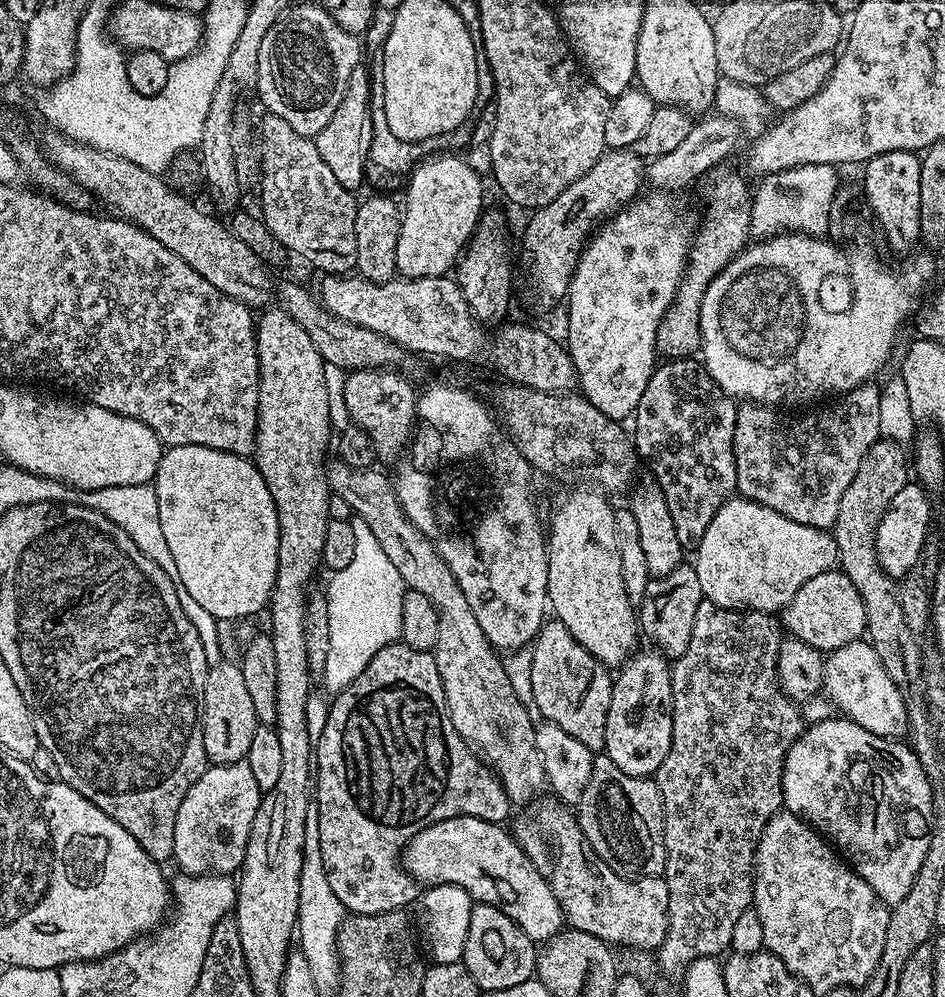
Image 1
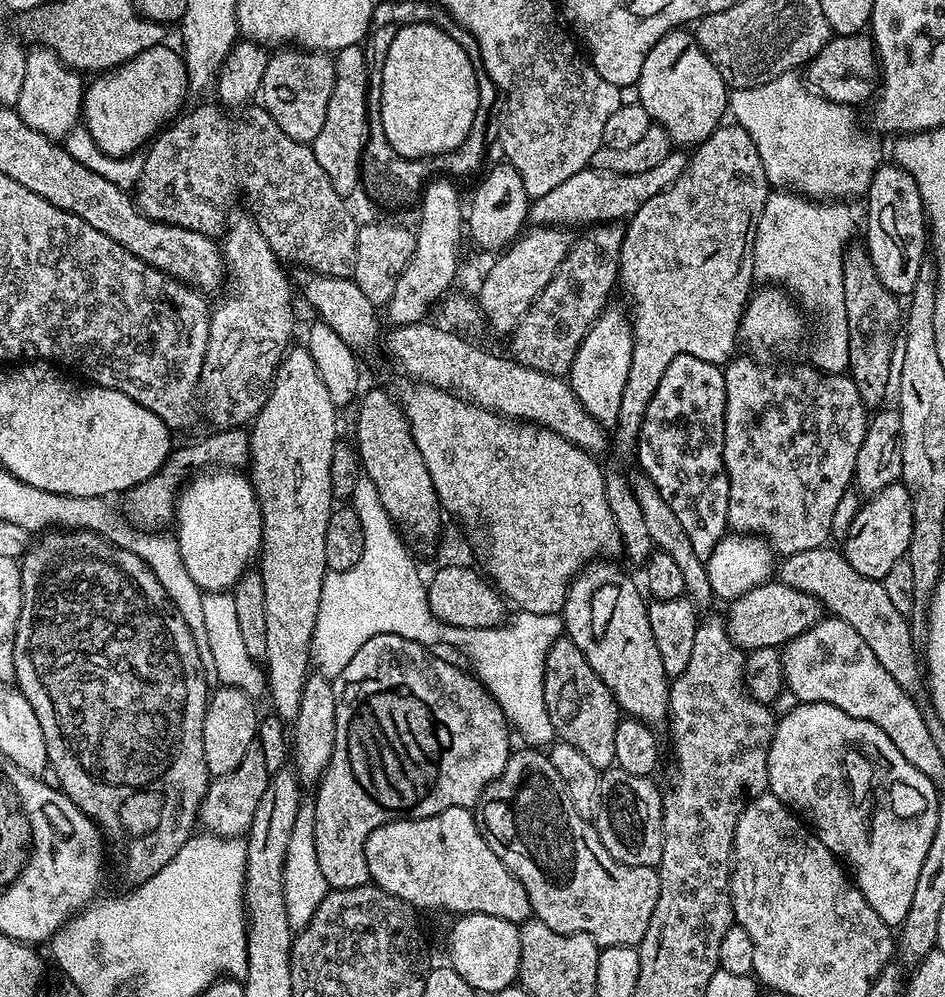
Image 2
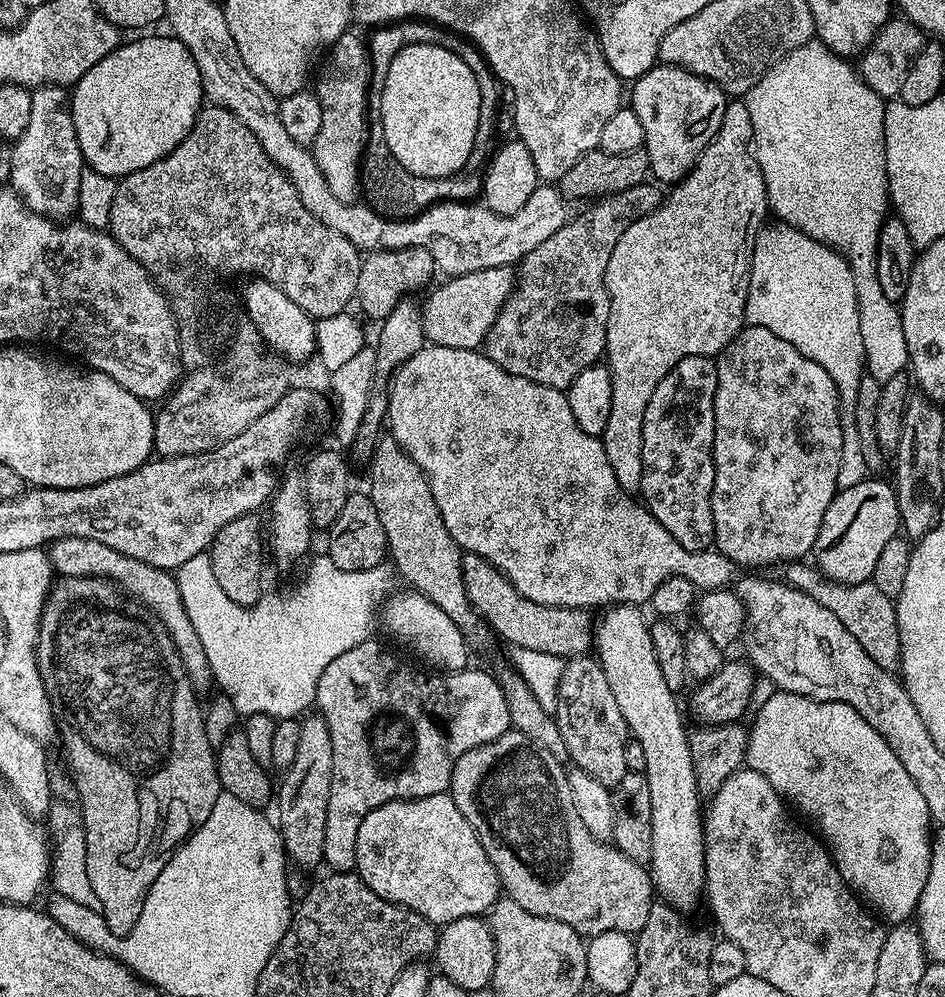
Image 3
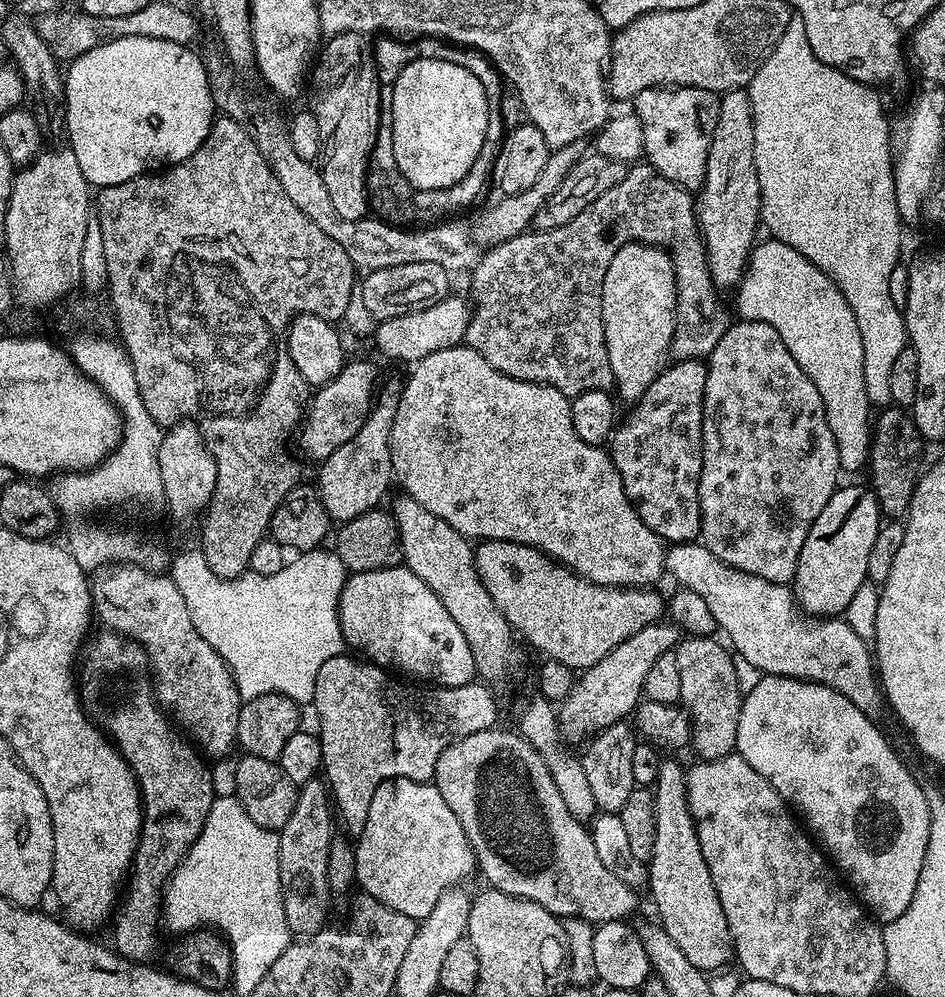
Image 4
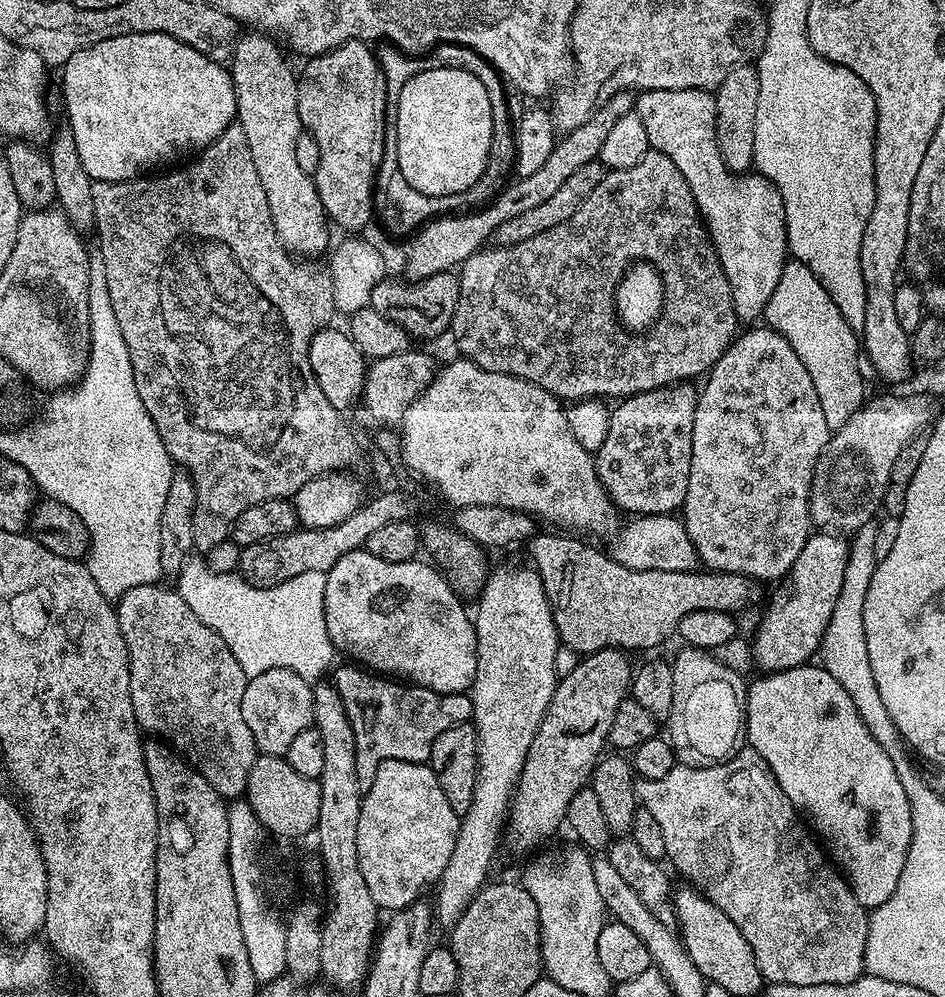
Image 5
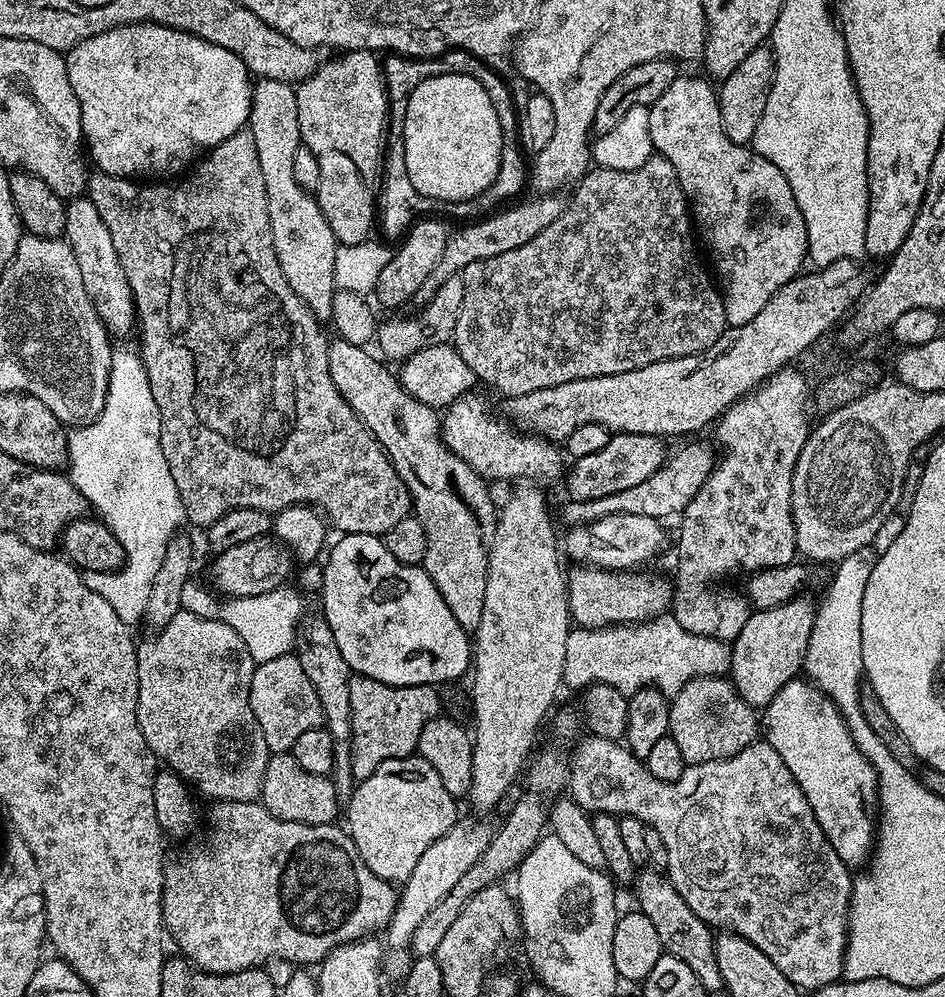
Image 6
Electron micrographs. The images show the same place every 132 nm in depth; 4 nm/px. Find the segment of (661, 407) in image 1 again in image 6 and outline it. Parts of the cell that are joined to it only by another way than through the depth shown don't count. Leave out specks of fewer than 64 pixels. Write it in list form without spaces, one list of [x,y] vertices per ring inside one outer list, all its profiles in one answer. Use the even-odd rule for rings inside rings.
[[[617,432],[612,435],[610,442],[602,446],[595,454],[586,454],[586,458],[572,460],[566,472],[568,480],[568,496],[573,500],[588,500],[604,498],[606,495],[617,494],[620,490],[627,490],[630,486],[635,486],[638,482],[645,482],[658,469],[664,466],[666,453],[664,454],[665,441],[658,436],[643,436],[642,434],[626,434]]]

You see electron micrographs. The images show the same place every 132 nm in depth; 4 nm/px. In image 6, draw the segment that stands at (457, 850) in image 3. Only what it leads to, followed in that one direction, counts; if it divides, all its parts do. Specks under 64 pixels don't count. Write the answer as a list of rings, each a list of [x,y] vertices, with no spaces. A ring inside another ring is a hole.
[[[419,754],[406,758],[394,758],[382,762],[370,778],[359,781],[353,787],[351,796],[346,802],[346,816],[348,824],[346,831],[351,836],[358,854],[362,854],[362,862],[378,874],[378,878],[403,882],[410,878],[414,866],[418,866],[418,858],[429,849],[438,838],[442,838],[458,822],[456,816],[457,797],[446,794],[446,786],[438,779],[434,766],[426,762]]]

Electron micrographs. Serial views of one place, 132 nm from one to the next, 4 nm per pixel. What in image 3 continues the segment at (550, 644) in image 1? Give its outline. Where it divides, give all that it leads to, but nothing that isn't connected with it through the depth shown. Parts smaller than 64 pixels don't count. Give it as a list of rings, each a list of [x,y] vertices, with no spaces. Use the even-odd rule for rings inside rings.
[[[585,654],[573,656],[565,663],[564,673],[558,682],[554,719],[562,734],[562,742],[566,742],[568,760],[575,767],[590,774],[590,778],[598,778],[602,786],[611,789],[626,778],[626,746],[630,733],[599,659]]]

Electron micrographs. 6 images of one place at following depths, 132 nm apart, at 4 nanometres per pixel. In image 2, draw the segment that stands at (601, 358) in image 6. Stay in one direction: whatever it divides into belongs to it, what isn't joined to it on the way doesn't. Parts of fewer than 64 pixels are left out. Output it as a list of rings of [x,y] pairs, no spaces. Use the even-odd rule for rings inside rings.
[[[605,222],[581,231],[584,233],[573,239],[571,250],[554,278],[550,278],[546,290],[538,294],[530,310],[526,310],[518,326],[512,329],[511,359],[542,374],[567,377],[571,373],[578,346],[582,346],[592,324],[609,303],[612,287],[617,287],[624,230],[623,223]]]

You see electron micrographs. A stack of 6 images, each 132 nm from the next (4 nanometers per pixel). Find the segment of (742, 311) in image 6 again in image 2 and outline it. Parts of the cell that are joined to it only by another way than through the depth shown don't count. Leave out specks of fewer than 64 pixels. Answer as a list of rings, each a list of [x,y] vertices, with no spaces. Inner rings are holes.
[[[688,30],[667,32],[646,54],[640,80],[634,86],[638,103],[653,122],[663,126],[673,145],[701,144],[715,128],[720,127],[729,111],[730,89],[722,74],[700,48],[695,35]]]

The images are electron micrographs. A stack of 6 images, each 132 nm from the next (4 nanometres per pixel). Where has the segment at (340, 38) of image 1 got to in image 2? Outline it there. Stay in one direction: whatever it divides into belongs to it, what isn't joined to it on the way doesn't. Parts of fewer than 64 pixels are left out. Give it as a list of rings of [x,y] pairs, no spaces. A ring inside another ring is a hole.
[[[284,46],[269,55],[258,96],[259,99],[264,99],[261,100],[262,106],[268,111],[270,118],[274,118],[274,122],[278,122],[278,126],[282,126],[282,130],[290,134],[290,138],[307,145],[318,138],[318,133],[322,131],[322,122],[326,122],[326,106],[330,106],[330,93],[334,91],[335,65],[335,59],[329,53],[307,51],[297,46]]]

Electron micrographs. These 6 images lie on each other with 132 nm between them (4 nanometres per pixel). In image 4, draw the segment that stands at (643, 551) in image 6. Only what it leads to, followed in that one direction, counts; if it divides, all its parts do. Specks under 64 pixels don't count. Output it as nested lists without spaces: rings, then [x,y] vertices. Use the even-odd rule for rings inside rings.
[[[703,542],[671,545],[666,552],[666,572],[669,577],[672,575],[677,580],[680,588],[689,588],[702,598],[702,602],[706,602],[717,629],[728,635],[727,643],[734,649],[735,655],[746,658],[753,666],[758,666],[761,674],[825,684],[838,690],[838,694],[846,694],[846,698],[850,698],[850,702],[854,702],[854,706],[858,706],[858,710],[862,710],[867,716],[879,717],[880,707],[883,709],[886,701],[878,683],[874,656],[870,651],[869,641],[858,638],[847,620],[805,615],[796,603],[789,585],[776,584],[772,580],[757,576],[755,572],[743,572],[730,566],[714,555]]]

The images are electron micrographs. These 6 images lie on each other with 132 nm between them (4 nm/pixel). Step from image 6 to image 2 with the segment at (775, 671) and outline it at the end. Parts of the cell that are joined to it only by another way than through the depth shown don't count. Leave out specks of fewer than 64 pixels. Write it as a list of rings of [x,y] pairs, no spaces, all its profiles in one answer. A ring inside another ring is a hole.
[[[897,482],[878,490],[861,503],[854,522],[850,522],[848,535],[842,541],[846,562],[866,574],[871,580],[884,581],[894,562],[905,559],[910,546],[910,530],[914,530],[914,514],[910,506],[910,494],[903,482]]]

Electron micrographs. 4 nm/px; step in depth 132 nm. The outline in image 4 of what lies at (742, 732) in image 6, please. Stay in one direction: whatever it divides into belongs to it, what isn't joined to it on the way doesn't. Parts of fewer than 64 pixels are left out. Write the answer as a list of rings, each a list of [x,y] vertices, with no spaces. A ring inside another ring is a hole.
[[[688,636],[674,649],[678,670],[682,670],[680,704],[692,721],[690,748],[700,755],[697,757],[701,761],[717,760],[736,752],[742,693],[734,670],[733,653],[721,644],[712,636]]]

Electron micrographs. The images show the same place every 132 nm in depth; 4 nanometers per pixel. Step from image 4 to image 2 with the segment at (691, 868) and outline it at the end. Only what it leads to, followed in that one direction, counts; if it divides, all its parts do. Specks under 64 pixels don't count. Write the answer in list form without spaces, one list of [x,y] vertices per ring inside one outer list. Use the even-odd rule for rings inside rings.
[[[600,558],[585,564],[572,577],[572,585],[568,587],[562,613],[564,630],[567,639],[582,650],[594,674],[602,678],[621,713],[649,726],[657,726],[663,725],[668,718],[670,677],[662,670],[662,657],[658,655],[654,634],[650,634],[646,596],[637,584],[620,572],[616,562]]]

